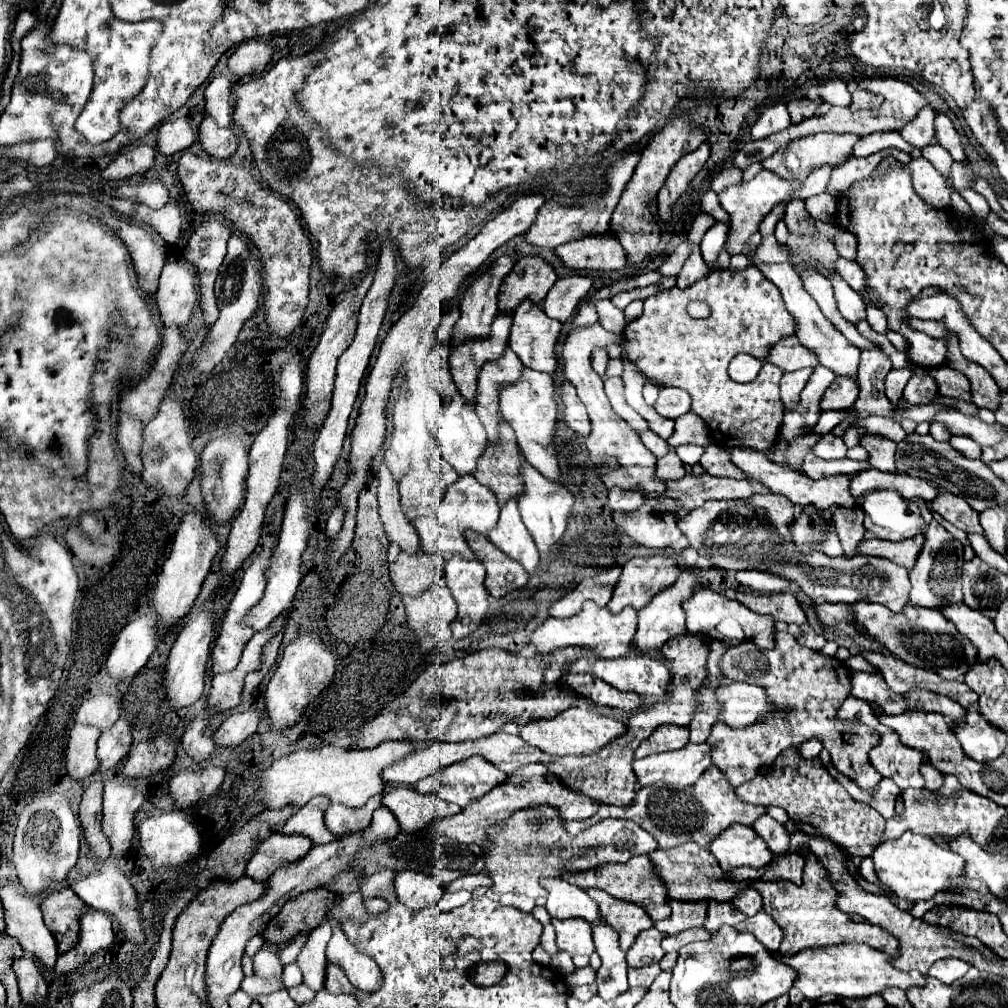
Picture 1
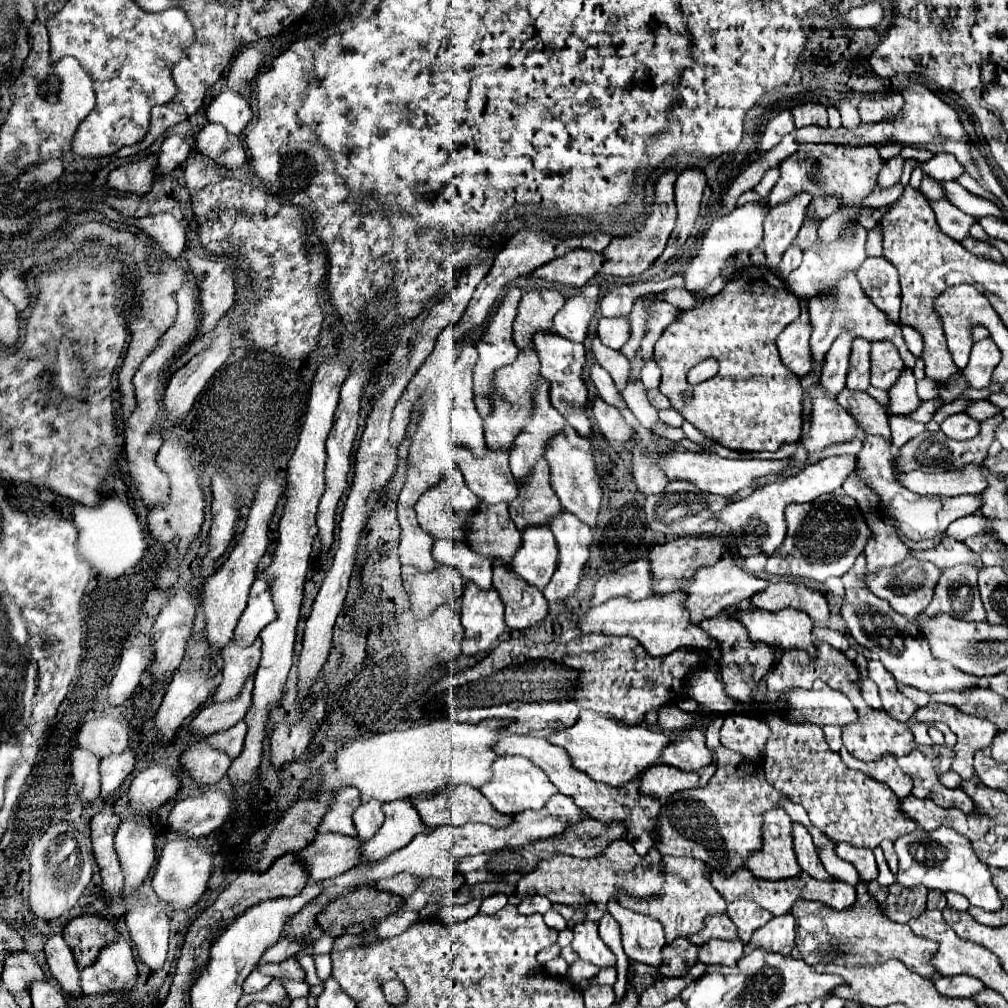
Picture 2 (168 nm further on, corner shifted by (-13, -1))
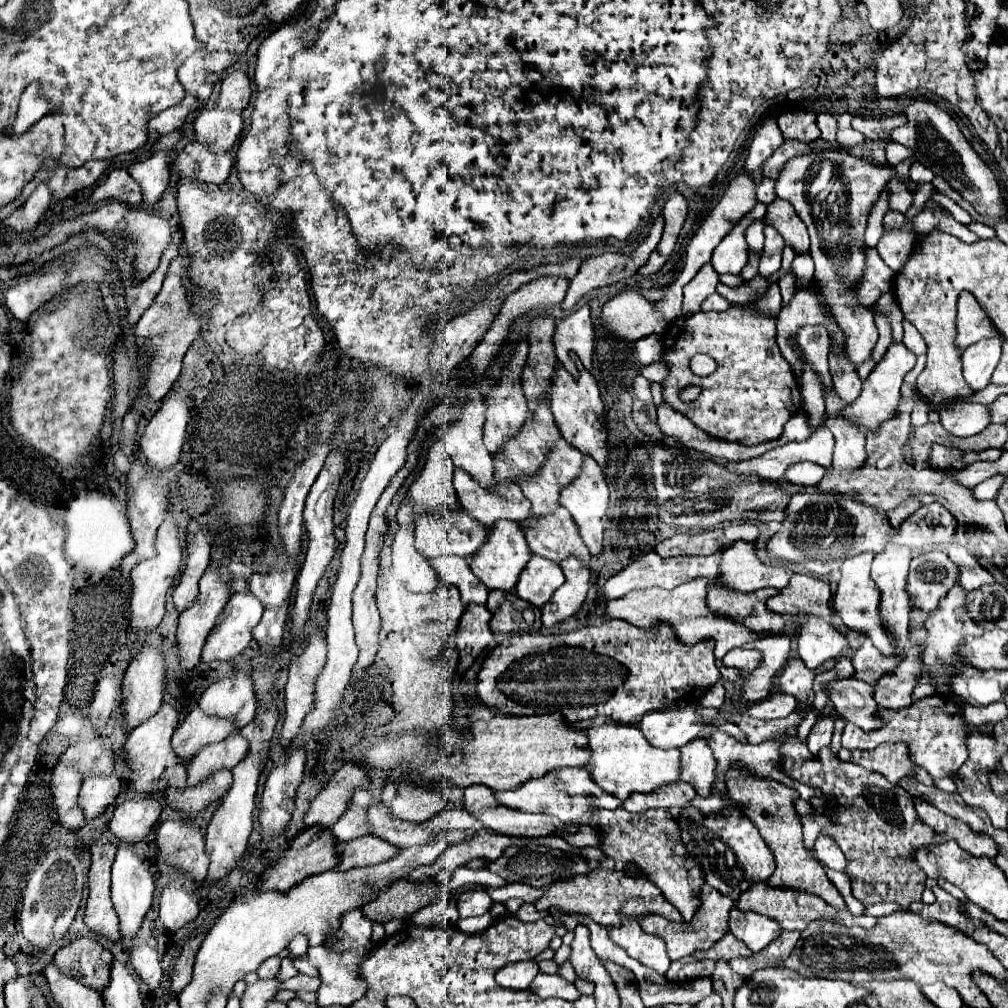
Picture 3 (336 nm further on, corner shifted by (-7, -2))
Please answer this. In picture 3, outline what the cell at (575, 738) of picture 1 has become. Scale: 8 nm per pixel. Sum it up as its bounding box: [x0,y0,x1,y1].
[585,723,679,799]

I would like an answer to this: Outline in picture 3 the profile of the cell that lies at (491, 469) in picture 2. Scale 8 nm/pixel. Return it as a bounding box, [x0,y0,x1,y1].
[455,469,531,529]

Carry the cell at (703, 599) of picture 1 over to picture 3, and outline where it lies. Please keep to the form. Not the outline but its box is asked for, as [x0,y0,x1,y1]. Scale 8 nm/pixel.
[797,615,849,669]

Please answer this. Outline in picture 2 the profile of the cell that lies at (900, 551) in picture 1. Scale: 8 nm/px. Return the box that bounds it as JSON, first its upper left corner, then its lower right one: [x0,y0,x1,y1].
[909,536,983,570]

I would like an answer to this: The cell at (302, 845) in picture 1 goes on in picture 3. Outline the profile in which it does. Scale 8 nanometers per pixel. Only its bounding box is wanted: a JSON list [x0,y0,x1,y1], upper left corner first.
[337,835,399,871]

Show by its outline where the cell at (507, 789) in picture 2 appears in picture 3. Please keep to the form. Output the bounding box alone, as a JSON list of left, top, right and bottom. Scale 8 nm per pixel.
[497,767,623,825]

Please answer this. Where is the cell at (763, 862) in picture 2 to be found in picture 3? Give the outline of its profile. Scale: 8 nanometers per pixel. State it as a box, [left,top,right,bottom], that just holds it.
[727,771,847,909]

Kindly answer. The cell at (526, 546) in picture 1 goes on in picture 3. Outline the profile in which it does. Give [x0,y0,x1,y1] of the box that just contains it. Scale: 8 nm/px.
[515,555,565,609]

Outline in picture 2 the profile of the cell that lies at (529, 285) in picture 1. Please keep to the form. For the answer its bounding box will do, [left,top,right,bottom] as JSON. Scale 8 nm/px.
[513,288,565,348]

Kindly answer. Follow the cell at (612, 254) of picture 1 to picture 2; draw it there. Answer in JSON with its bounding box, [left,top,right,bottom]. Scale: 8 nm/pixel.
[533,250,605,288]

